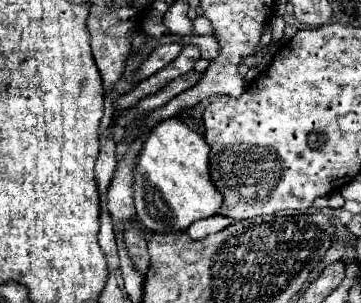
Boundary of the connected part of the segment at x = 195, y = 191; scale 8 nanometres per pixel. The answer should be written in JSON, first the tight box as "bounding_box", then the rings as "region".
{"bounding_box":[133,117,221,233],"region":[[[179,117],[159,121],[147,135],[133,167],[137,217],[155,233],[185,231],[193,221],[219,213],[221,195],[209,177],[209,145]]]}

